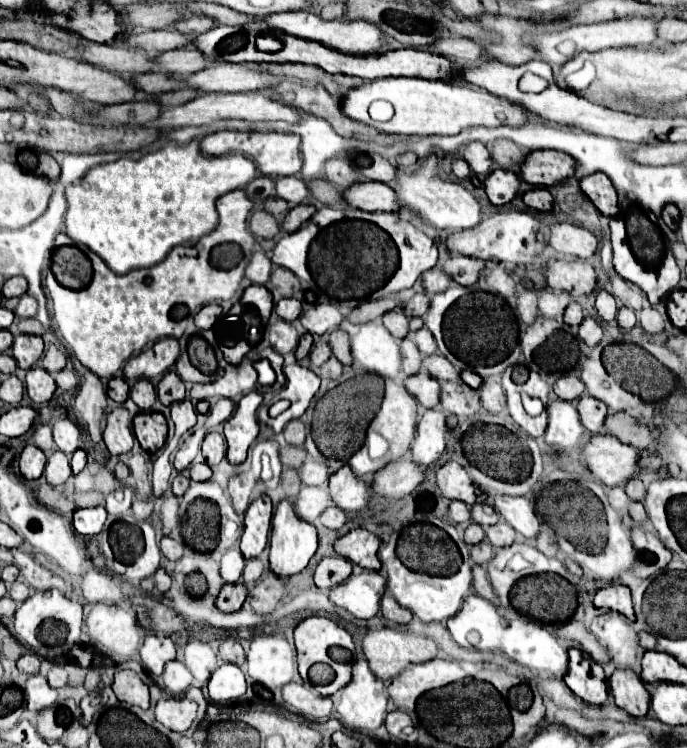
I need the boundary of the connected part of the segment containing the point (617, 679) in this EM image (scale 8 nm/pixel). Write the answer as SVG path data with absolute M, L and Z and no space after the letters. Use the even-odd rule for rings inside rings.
M616 669L610 677L610 693L618 707L634 717L642 717L650 707L650 693L632 669Z

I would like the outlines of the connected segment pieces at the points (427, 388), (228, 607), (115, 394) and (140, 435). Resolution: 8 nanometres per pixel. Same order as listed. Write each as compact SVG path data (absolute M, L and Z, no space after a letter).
M420 371L416 375L410 375L406 377L404 381L404 387L408 389L408 393L412 393L416 397L416 401L426 407L426 409L432 409L438 405L440 401L440 387L438 387L438 381L426 373L426 371Z
M242 583L224 585L220 595L216 597L216 607L222 611L232 611L232 609L238 609L244 603L244 599L246 599L246 589Z
M112 377L112 381L108 381L108 395L116 401L116 403L124 403L128 397L128 383L124 377Z
M140 411L134 417L134 433L136 433L136 439L142 445L142 449L144 449L144 429L146 429L146 451L150 451L150 453L158 451L164 445L166 435L168 435L166 417L156 411L148 411L148 413Z

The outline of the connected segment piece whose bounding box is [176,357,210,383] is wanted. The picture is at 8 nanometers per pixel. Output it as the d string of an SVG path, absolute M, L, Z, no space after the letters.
M180 357L180 361L176 363L176 373L180 375L182 381L190 381L192 379L190 383L196 383L196 381L202 381L202 379L210 379L210 375L204 375L194 365L190 365L186 357Z

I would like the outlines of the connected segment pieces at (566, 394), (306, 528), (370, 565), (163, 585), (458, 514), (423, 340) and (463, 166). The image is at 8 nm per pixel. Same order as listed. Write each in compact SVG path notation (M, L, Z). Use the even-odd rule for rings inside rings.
M564 375L554 383L554 393L564 401L574 401L584 393L584 383L574 375Z
M282 501L272 519L272 543L270 543L270 569L284 579L298 575L304 565L304 557L316 553L318 539L316 529L300 521L288 501Z
M360 527L348 531L344 537L340 537L334 543L334 551L338 555L342 555L344 559L348 559L364 569L372 569L372 571L380 569L380 561L376 555L378 547L380 547L380 539Z
M160 567L160 569L154 573L154 581L156 581L156 589L158 589L160 593L164 593L164 591L170 589L170 575L166 573L164 567Z
M454 501L448 511L450 511L450 517L458 519L458 523L470 519L470 513L468 513L468 509L466 509L466 503L462 503L462 501Z
M422 327L420 331L416 331L414 341L416 341L418 349L420 349L422 353L426 353L426 355L430 355L430 353L434 353L434 351L436 351L436 343L432 341L432 333L428 333L428 329L426 329L426 327Z
M456 157L456 159L452 159L452 173L458 177L458 179L464 179L464 177L470 177L470 167L468 167L468 163L464 161L464 159L460 159L460 157Z

